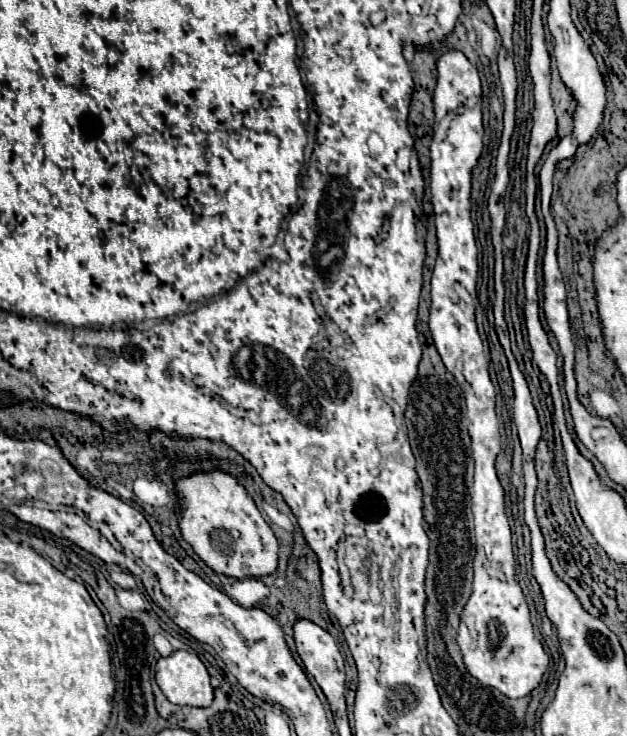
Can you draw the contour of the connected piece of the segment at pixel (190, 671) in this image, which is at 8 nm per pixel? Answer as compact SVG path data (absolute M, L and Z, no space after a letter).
M174 651L156 663L156 683L174 705L210 707L214 691L204 663L193 651Z

